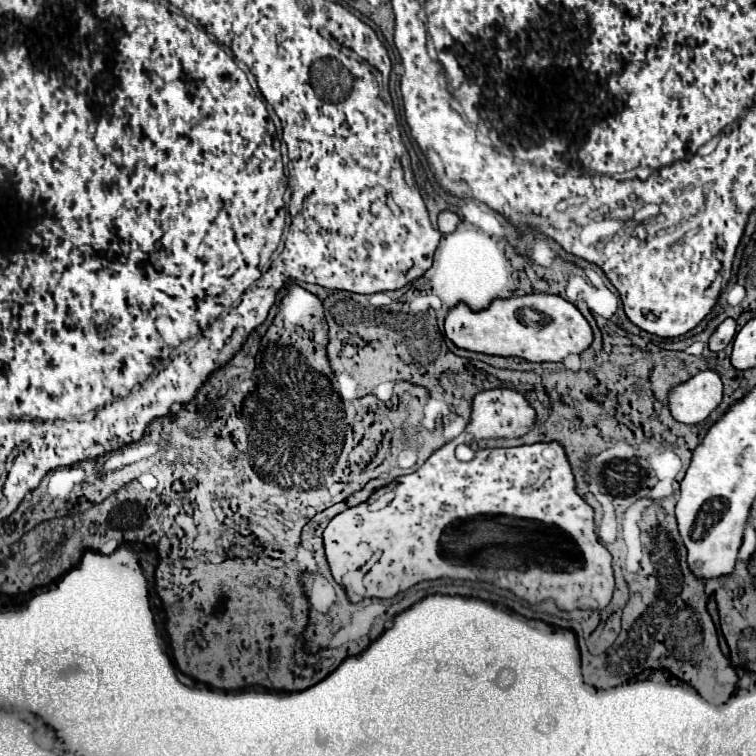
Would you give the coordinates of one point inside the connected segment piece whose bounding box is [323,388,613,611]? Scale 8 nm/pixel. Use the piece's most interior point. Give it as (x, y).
(535, 481)

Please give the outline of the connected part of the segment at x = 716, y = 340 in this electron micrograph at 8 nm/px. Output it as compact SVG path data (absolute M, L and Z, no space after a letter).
M727 317L721 325L719 325L719 327L715 329L715 333L711 335L711 339L709 339L709 349L725 349L727 343L733 341L734 336L737 333L737 323L735 319Z

